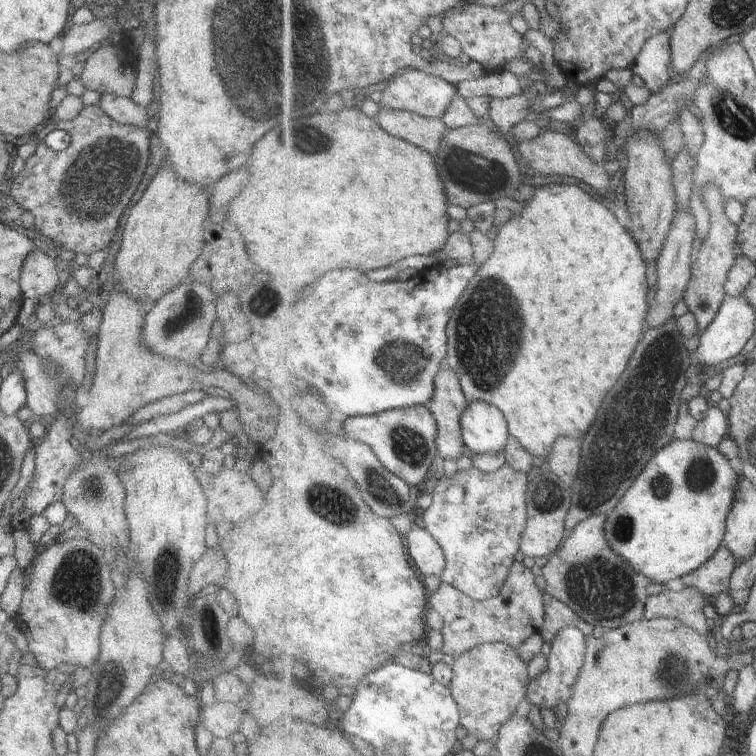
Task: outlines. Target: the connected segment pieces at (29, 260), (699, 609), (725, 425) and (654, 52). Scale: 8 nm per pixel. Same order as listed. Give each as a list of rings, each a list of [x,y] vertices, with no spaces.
[[[35,250],[24,258],[20,272],[20,290],[23,298],[38,298],[54,291],[60,278],[58,271],[61,263],[51,252]]]
[[[685,586],[681,591],[666,588],[658,595],[652,595],[647,602],[648,619],[675,619],[682,620],[686,626],[692,626],[694,630],[712,636],[708,631],[710,624],[706,617],[705,606],[711,600],[696,586]]]
[[[711,407],[706,414],[706,418],[699,422],[694,440],[703,442],[706,446],[718,448],[724,438],[730,437],[730,419],[728,414],[724,414],[719,407]]]
[[[675,28],[648,40],[632,70],[656,94],[670,86],[670,65],[673,64],[672,36]]]

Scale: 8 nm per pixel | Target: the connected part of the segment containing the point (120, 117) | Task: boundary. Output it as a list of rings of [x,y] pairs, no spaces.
[[[102,94],[97,105],[112,120],[140,128],[146,127],[147,119],[152,114],[151,110],[138,106],[131,98],[116,96],[116,94]]]

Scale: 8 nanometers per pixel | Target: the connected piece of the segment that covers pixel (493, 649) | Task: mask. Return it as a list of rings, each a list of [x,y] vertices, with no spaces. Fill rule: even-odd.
[[[483,643],[459,659],[455,658],[452,668],[454,668],[454,678],[449,687],[452,690],[452,696],[456,698],[460,706],[460,724],[469,734],[475,735],[479,742],[486,740],[497,746],[500,742],[502,726],[510,722],[512,718],[516,718],[514,714],[518,712],[520,704],[528,697],[531,683],[528,662],[520,656],[520,652],[514,646],[505,643]]]

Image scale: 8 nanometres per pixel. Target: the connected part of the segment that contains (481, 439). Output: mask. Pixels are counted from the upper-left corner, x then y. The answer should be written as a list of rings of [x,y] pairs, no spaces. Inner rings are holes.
[[[470,402],[462,416],[462,426],[465,444],[473,453],[505,454],[512,434],[506,414],[496,404]]]

